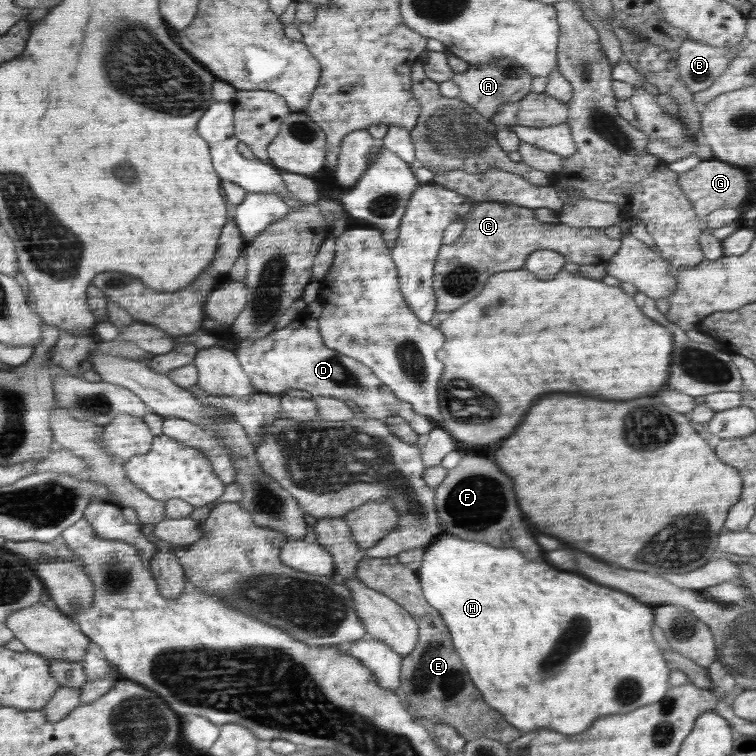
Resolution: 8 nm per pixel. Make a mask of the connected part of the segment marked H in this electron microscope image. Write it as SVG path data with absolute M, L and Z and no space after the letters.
M446 533L442 534L442 536L438 536L438 540L434 540L428 548L425 549L424 558L422 558L422 562L420 564L420 569L417 570L415 575L418 576L418 581L420 581L420 587L422 587L422 593L424 598L429 602L429 605L432 608L435 608L439 611L440 616L443 618L445 625L448 627L449 633L451 634L451 639L453 640L453 647L457 650L459 654L459 658L461 662L466 667L467 673L471 678L471 681L474 683L474 686L482 693L483 699L498 712L503 714L503 717L513 726L519 728L521 731L535 731L536 728L552 728L552 730L556 730L556 732L564 732L564 734L578 734L578 732L584 732L594 720L596 720L596 716L606 716L606 714L626 714L626 712L635 711L636 708L640 708L646 706L647 704L655 703L656 701L662 700L666 691L669 689L668 679L669 679L669 668L667 667L666 660L664 659L663 652L658 648L656 642L654 642L654 638L650 638L652 634L650 634L650 626L655 624L655 614L654 614L654 606L647 605L637 601L632 596L628 596L628 594L624 594L624 592L618 592L618 590L612 590L612 588L608 588L608 586L598 586L598 584L592 584L592 582L588 582L586 578L580 578L580 576L576 576L576 574L570 574L570 572L558 572L558 570L554 570L554 568L550 568L546 562L542 562L540 558L536 558L536 560L524 560L524 556L518 552L518 550L514 550L514 548L494 548L494 546L490 546L490 544L486 544L480 541L472 541L472 540L462 540L462 538L456 538L456 536L452 536L452 534Z

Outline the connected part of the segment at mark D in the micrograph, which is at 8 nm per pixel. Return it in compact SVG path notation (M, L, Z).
M305 314L294 323L276 329L260 340L240 341L234 352L256 392L280 397L288 388L306 390L312 398L318 395L344 402L353 400L366 418L385 419L391 416L404 418L418 435L424 436L434 427L427 416L414 412L410 403L400 400L365 364L328 348L319 333L317 320Z

